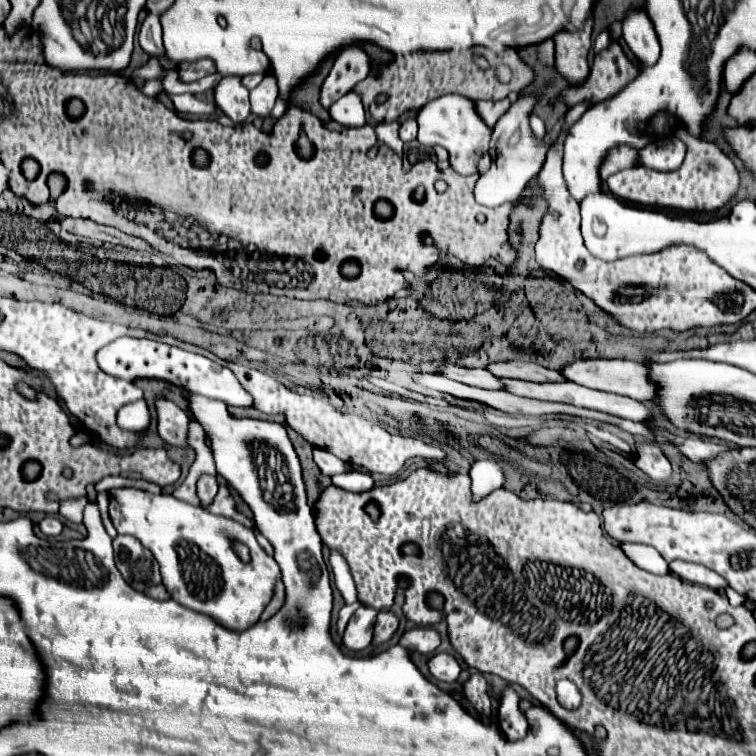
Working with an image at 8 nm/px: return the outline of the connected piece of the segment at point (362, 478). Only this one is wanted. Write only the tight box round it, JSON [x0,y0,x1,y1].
[335,471,373,493]

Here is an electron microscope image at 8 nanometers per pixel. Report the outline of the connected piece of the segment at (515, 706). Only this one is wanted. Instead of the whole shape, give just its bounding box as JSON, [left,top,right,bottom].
[499,689,527,741]

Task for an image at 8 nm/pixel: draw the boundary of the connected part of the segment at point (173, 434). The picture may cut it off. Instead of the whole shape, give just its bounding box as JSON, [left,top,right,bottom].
[155,395,189,445]

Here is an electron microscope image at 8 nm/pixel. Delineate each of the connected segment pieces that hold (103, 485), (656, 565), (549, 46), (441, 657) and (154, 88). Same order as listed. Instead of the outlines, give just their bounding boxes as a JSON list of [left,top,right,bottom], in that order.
[[95,477,139,493],[619,543,669,575],[537,39,555,67],[427,653,461,683],[141,79,163,99]]

